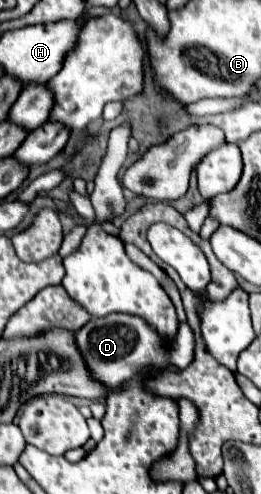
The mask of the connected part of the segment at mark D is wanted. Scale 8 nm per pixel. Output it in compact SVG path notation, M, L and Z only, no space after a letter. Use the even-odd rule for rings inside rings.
M113 313L101 319L91 319L75 333L75 343L81 357L87 363L89 375L103 387L117 387L119 383L131 379L137 373L149 371L153 367L173 363L185 369L195 355L195 335L187 323L179 325L179 333L171 345L165 347L161 337L139 317Z

